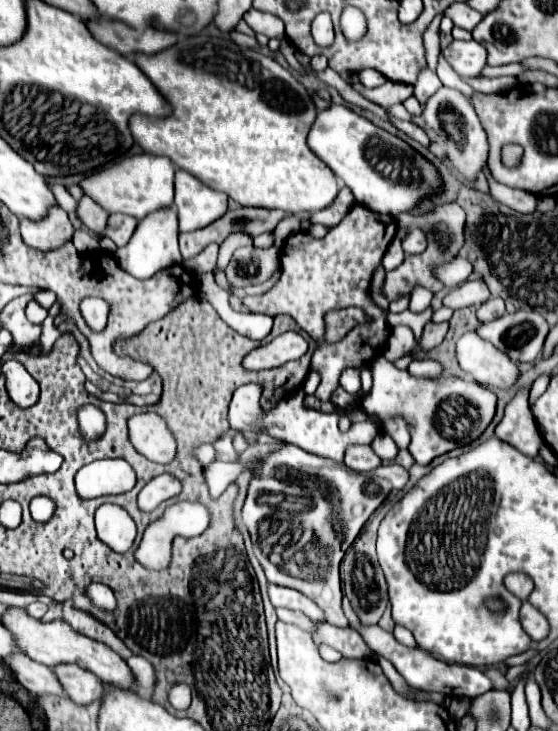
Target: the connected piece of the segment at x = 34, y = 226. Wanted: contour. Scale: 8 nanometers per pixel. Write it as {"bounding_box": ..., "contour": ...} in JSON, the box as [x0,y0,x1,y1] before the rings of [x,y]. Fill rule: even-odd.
{"bounding_box":[21,206,73,250],"contour":[[[53,206],[41,222],[21,220],[21,236],[25,244],[39,250],[53,250],[73,238],[73,226],[67,212],[59,206]]]}

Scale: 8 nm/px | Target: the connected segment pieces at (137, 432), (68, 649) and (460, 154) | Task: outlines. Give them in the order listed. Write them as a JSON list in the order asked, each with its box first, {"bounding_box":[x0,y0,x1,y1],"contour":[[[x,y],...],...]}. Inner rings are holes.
[{"bounding_box":[128,412,177,464],"contour":[[[143,412],[128,421],[129,440],[133,447],[151,462],[169,464],[175,458],[177,442],[157,412]]]},{"bounding_box":[1,606,133,688],"contour":[[[7,606],[5,614],[1,616],[1,624],[13,634],[17,646],[21,646],[21,650],[29,658],[33,658],[45,666],[71,662],[71,664],[77,664],[77,666],[97,674],[97,678],[101,678],[103,682],[109,682],[113,686],[119,686],[119,688],[131,688],[133,686],[133,674],[129,672],[127,662],[119,654],[115,654],[109,646],[75,632],[65,620],[43,622],[43,620],[31,618],[25,608]]]},{"bounding_box":[423,88,489,184],"contour":[[[441,88],[433,98],[429,98],[429,102],[425,104],[423,110],[423,118],[427,122],[427,126],[439,136],[439,140],[445,146],[445,154],[449,158],[451,168],[467,182],[467,184],[475,184],[477,176],[483,172],[483,168],[487,166],[487,158],[489,158],[489,142],[487,142],[487,134],[473,110],[473,106],[469,104],[467,96],[463,96],[459,90],[453,88]]]}]

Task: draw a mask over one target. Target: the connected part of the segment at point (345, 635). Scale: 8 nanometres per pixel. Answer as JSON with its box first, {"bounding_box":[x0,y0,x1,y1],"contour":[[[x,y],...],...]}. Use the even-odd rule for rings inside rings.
{"bounding_box":[315,624,371,658],"contour":[[[323,624],[319,632],[315,634],[315,642],[327,642],[331,648],[339,650],[347,658],[371,658],[371,650],[365,644],[365,640],[359,636],[357,630],[353,628],[337,628],[331,624]]]}

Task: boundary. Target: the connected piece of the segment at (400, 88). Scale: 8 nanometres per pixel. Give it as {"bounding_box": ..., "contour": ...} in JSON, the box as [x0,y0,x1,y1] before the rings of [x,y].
{"bounding_box":[353,82,413,106],"contour":[[[385,82],[383,86],[375,88],[375,90],[367,90],[365,86],[361,84],[355,84],[353,86],[357,92],[361,92],[365,98],[381,104],[381,106],[391,106],[391,104],[397,104],[397,102],[403,102],[408,97],[413,95],[413,85],[403,84],[399,82]]]}

